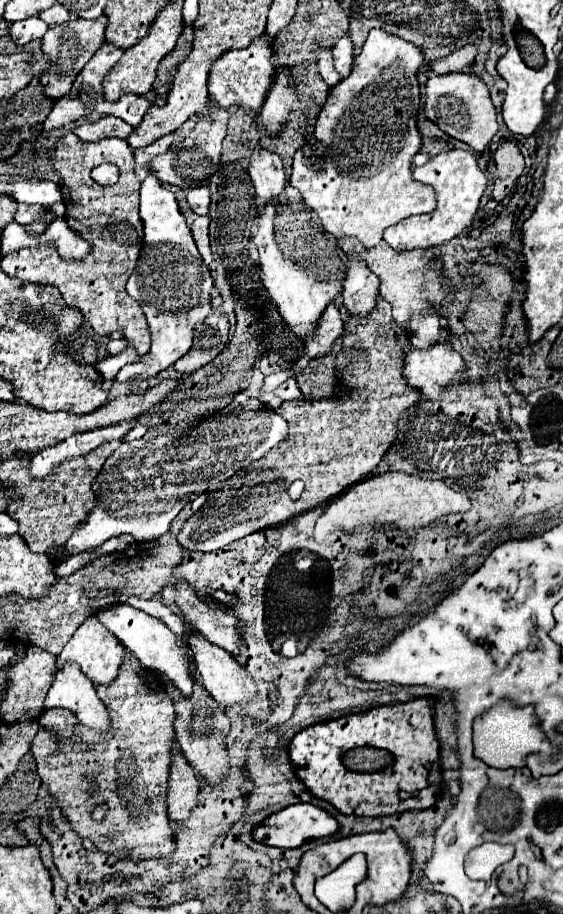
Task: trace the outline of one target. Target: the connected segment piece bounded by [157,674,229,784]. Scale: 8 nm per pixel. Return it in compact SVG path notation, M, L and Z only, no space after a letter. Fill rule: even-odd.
M157 674L157 682L165 688L165 692L171 696L175 704L175 732L177 732L175 738L181 752L185 754L187 762L201 772L203 780L215 784L219 778L223 778L229 772L229 760L227 760L229 756L223 744L223 738L229 734L229 718L197 680L193 684L191 696L183 696L181 692L177 692L177 688L163 674Z

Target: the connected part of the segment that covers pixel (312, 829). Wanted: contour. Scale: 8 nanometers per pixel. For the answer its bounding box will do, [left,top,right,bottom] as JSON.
[253,804,339,848]

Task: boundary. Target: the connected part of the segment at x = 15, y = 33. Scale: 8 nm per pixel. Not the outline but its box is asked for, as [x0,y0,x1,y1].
[9,16,47,46]

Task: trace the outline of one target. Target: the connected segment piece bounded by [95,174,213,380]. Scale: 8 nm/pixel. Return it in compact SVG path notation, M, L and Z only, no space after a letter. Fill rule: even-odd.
M149 174L141 182L139 214L145 228L145 238L137 260L137 268L131 274L126 290L141 304L151 328L153 344L149 354L145 354L143 358L131 344L127 344L119 354L107 354L105 358L97 360L95 368L103 374L105 380L115 380L117 372L117 380L129 380L131 376L153 378L161 370L173 366L185 352L189 352L195 324L203 322L211 310L211 272L207 264L201 260L201 254L191 236L191 228L187 226L185 216L179 212L175 194L163 188L157 176L153 174Z

